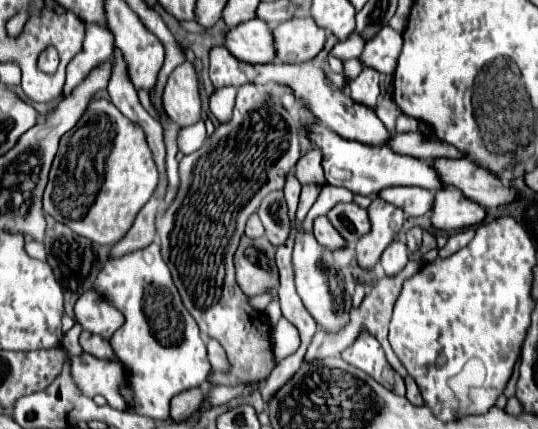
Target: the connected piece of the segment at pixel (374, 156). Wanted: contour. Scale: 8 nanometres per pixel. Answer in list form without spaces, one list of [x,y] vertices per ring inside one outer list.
[[[316,124],[312,126],[310,140],[314,146],[322,150],[322,166],[328,184],[348,188],[360,196],[378,196],[386,188],[394,186],[420,186],[428,190],[442,190],[442,180],[438,180],[434,168],[430,168],[428,160],[418,160],[414,156],[402,156],[390,146],[364,146],[360,142],[350,142],[340,138],[336,132]]]

